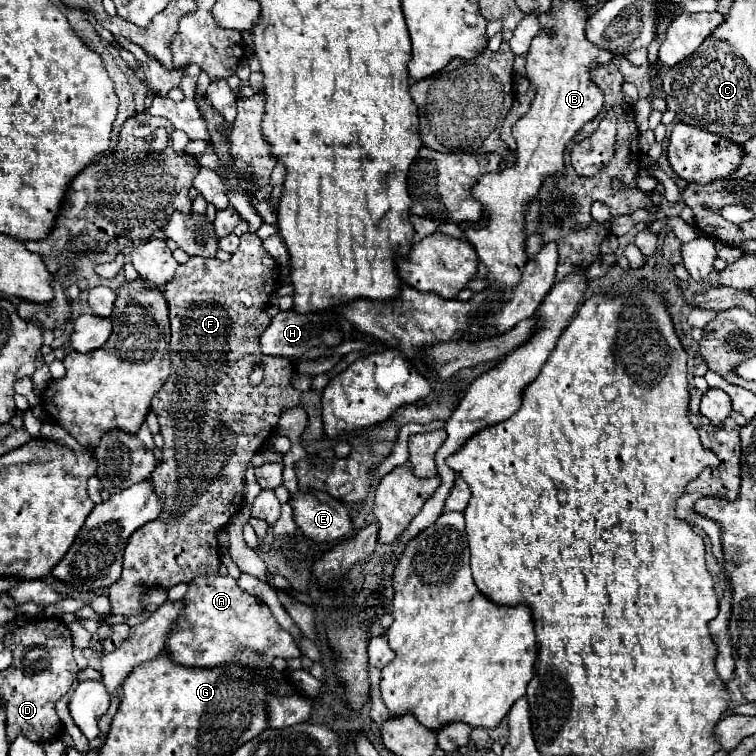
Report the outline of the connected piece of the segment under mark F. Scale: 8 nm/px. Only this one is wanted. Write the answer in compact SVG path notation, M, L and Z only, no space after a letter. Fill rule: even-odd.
M245 233L241 235L239 249L229 261L189 257L187 263L177 267L175 277L163 285L171 319L171 375L151 401L151 411L157 415L165 439L163 461L151 473L151 481L157 495L165 501L165 509L155 521L137 529L131 535L131 541L127 541L121 579L109 587L111 613L115 615L141 615L139 597L155 585L169 589L177 583L189 583L193 577L215 575L219 571L221 561L215 533L219 527L227 525L243 505L243 485L249 461L275 429L281 411L301 403L301 391L291 385L295 373L293 361L267 357L259 349L259 333L271 323L267 305L279 289L277 281L279 267L275 259L267 253L263 241L255 233ZM257 361L265 365L265 379L253 387L249 385L249 371Z

